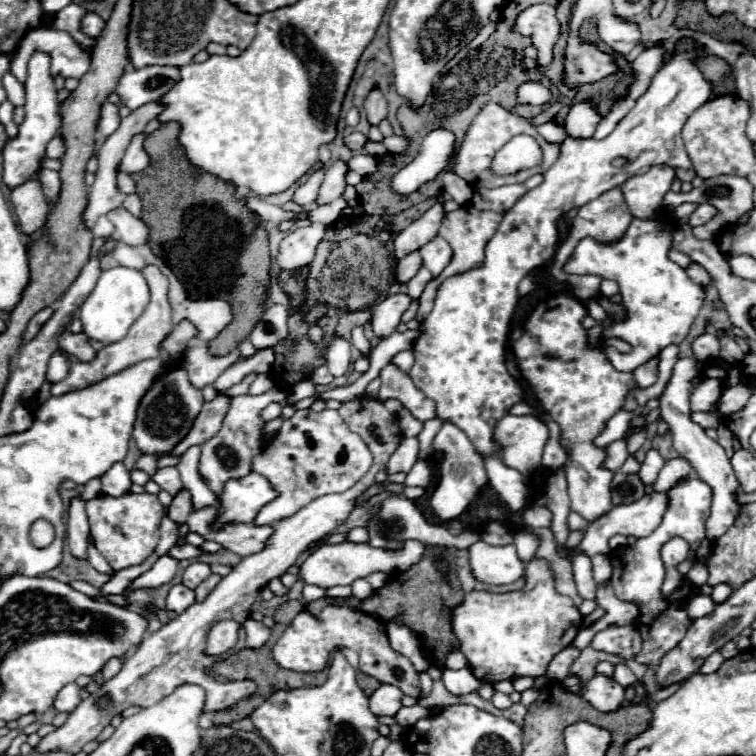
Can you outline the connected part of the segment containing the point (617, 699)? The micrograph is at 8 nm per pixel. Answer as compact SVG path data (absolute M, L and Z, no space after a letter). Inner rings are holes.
M598 674L590 682L584 684L582 698L588 700L596 710L602 710L602 712L618 710L618 706L622 706L626 700L624 688L618 686L616 680L610 680Z

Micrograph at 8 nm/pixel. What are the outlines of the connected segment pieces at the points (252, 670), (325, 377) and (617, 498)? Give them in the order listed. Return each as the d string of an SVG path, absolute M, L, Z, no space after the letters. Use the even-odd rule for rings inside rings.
M288 600L288 602L284 602L284 604L276 610L276 614L274 614L276 624L274 624L274 628L272 628L272 636L270 636L270 640L268 640L262 648L258 648L258 650L250 650L250 648L240 650L238 654L232 654L232 656L230 656L228 660L224 660L224 662L216 662L216 664L210 668L210 674L212 674L216 680L220 680L220 682L254 680L254 682L258 684L258 690L256 690L248 700L240 700L240 702L236 702L234 706L230 706L230 708L226 708L226 710L214 712L214 724L232 724L232 722L236 722L236 720L242 720L244 716L250 716L252 710L258 708L258 706L260 706L272 692L276 692L276 690L290 690L290 688L300 688L300 686L318 686L318 684L324 682L324 672L318 672L318 674L314 674L314 682L316 682L316 684L306 684L306 674L302 674L302 672L288 672L288 670L280 668L280 666L274 662L274 658L272 658L272 646L276 644L278 636L282 634L282 628L280 628L278 624L284 624L284 620L292 620L292 618L294 618L294 608L302 608L302 602Z
M324 364L324 366L318 366L318 368L312 372L310 380L312 380L314 384L330 384L330 370L328 370L328 366L326 366L326 364Z
M622 472L614 474L612 480L612 502L614 504L630 504L644 496L644 484L636 474L626 476Z

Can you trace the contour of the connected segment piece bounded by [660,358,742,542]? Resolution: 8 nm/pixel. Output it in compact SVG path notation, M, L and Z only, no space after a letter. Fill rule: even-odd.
M682 358L674 364L674 372L672 372L672 378L662 394L662 400L660 400L660 410L662 410L662 420L668 422L670 426L670 434L674 438L674 448L680 456L684 456L692 468L696 470L698 478L704 480L708 486L712 486L714 490L714 500L712 500L712 510L710 510L710 516L706 520L706 538L712 542L712 540L718 540L732 524L734 520L740 516L740 504L736 502L736 494L740 490L738 486L738 478L730 466L730 458L726 456L724 448L708 438L704 434L704 428L690 422L690 392L692 392L692 378L696 376L696 360L692 358Z

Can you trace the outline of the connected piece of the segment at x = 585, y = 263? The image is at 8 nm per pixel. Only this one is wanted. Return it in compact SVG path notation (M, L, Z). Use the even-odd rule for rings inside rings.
M634 218L626 234L618 238L618 242L610 242L610 246L602 246L602 242L594 242L594 238L582 238L582 242L578 242L574 250L572 260L566 266L566 272L598 274L620 284L620 294L628 310L628 318L624 324L608 328L604 332L604 338L622 338L632 346L632 352L628 356L614 358L612 348L606 348L606 358L616 370L632 372L636 366L640 366L666 346L680 344L686 338L698 310L702 308L704 288L692 282L686 270L676 262L670 262L668 258L668 252L672 250L670 230L674 230L674 226L674 220L670 218Z

